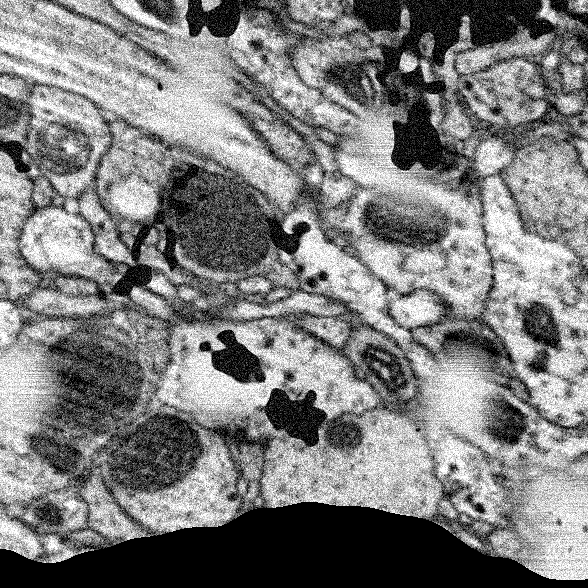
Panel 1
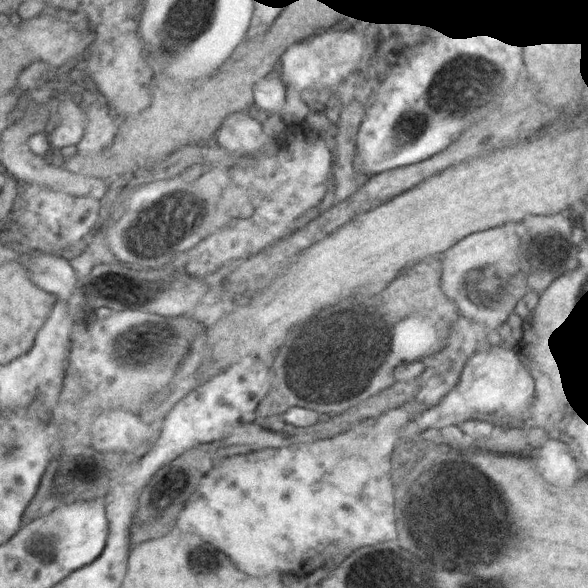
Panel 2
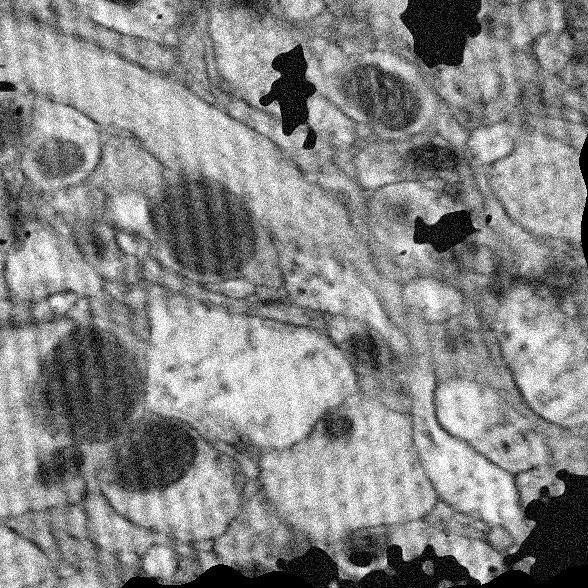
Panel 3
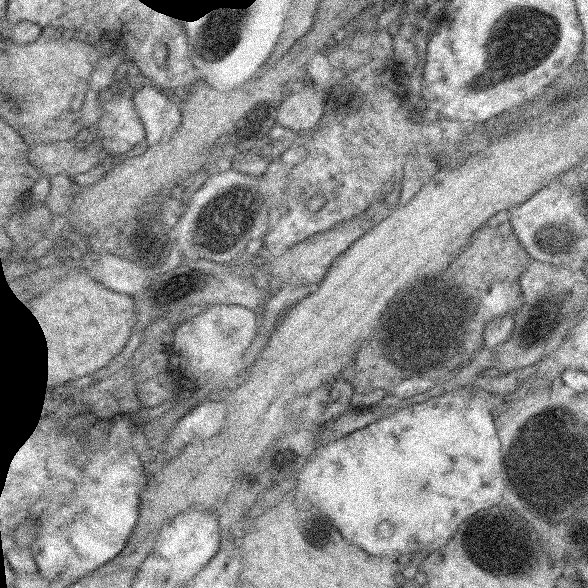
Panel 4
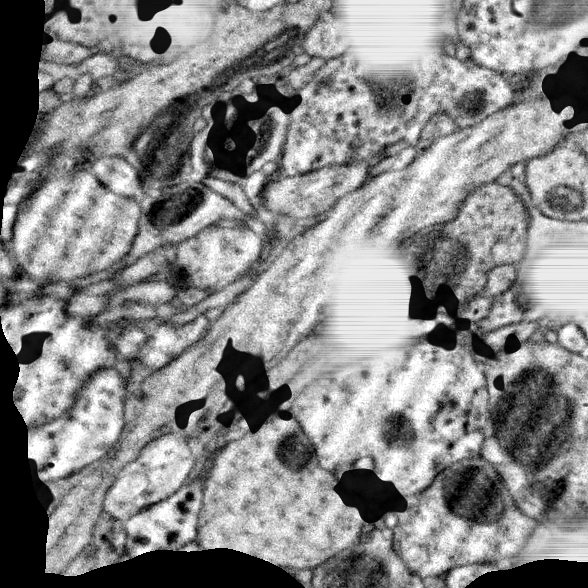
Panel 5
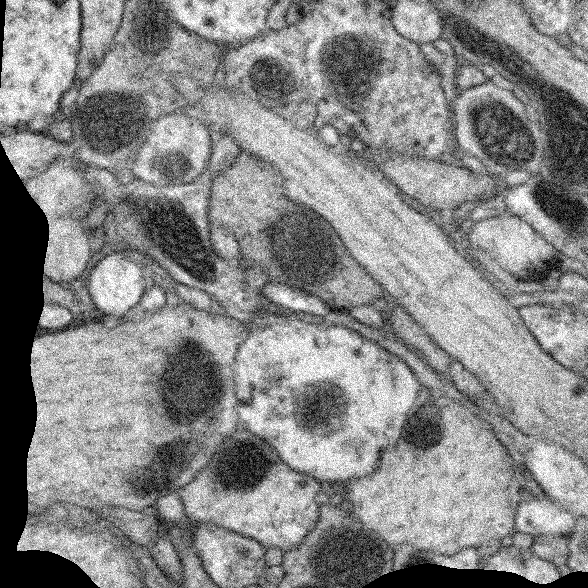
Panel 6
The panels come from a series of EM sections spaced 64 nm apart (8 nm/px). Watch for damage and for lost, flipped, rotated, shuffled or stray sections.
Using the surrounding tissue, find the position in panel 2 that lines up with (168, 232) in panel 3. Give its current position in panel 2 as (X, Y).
(372, 360)

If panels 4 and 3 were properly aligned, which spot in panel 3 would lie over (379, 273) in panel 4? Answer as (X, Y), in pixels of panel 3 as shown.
(243, 171)

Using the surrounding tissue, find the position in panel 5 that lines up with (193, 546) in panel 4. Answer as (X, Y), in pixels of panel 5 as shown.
(171, 460)

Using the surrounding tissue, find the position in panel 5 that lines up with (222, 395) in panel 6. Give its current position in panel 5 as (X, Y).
(496, 424)

